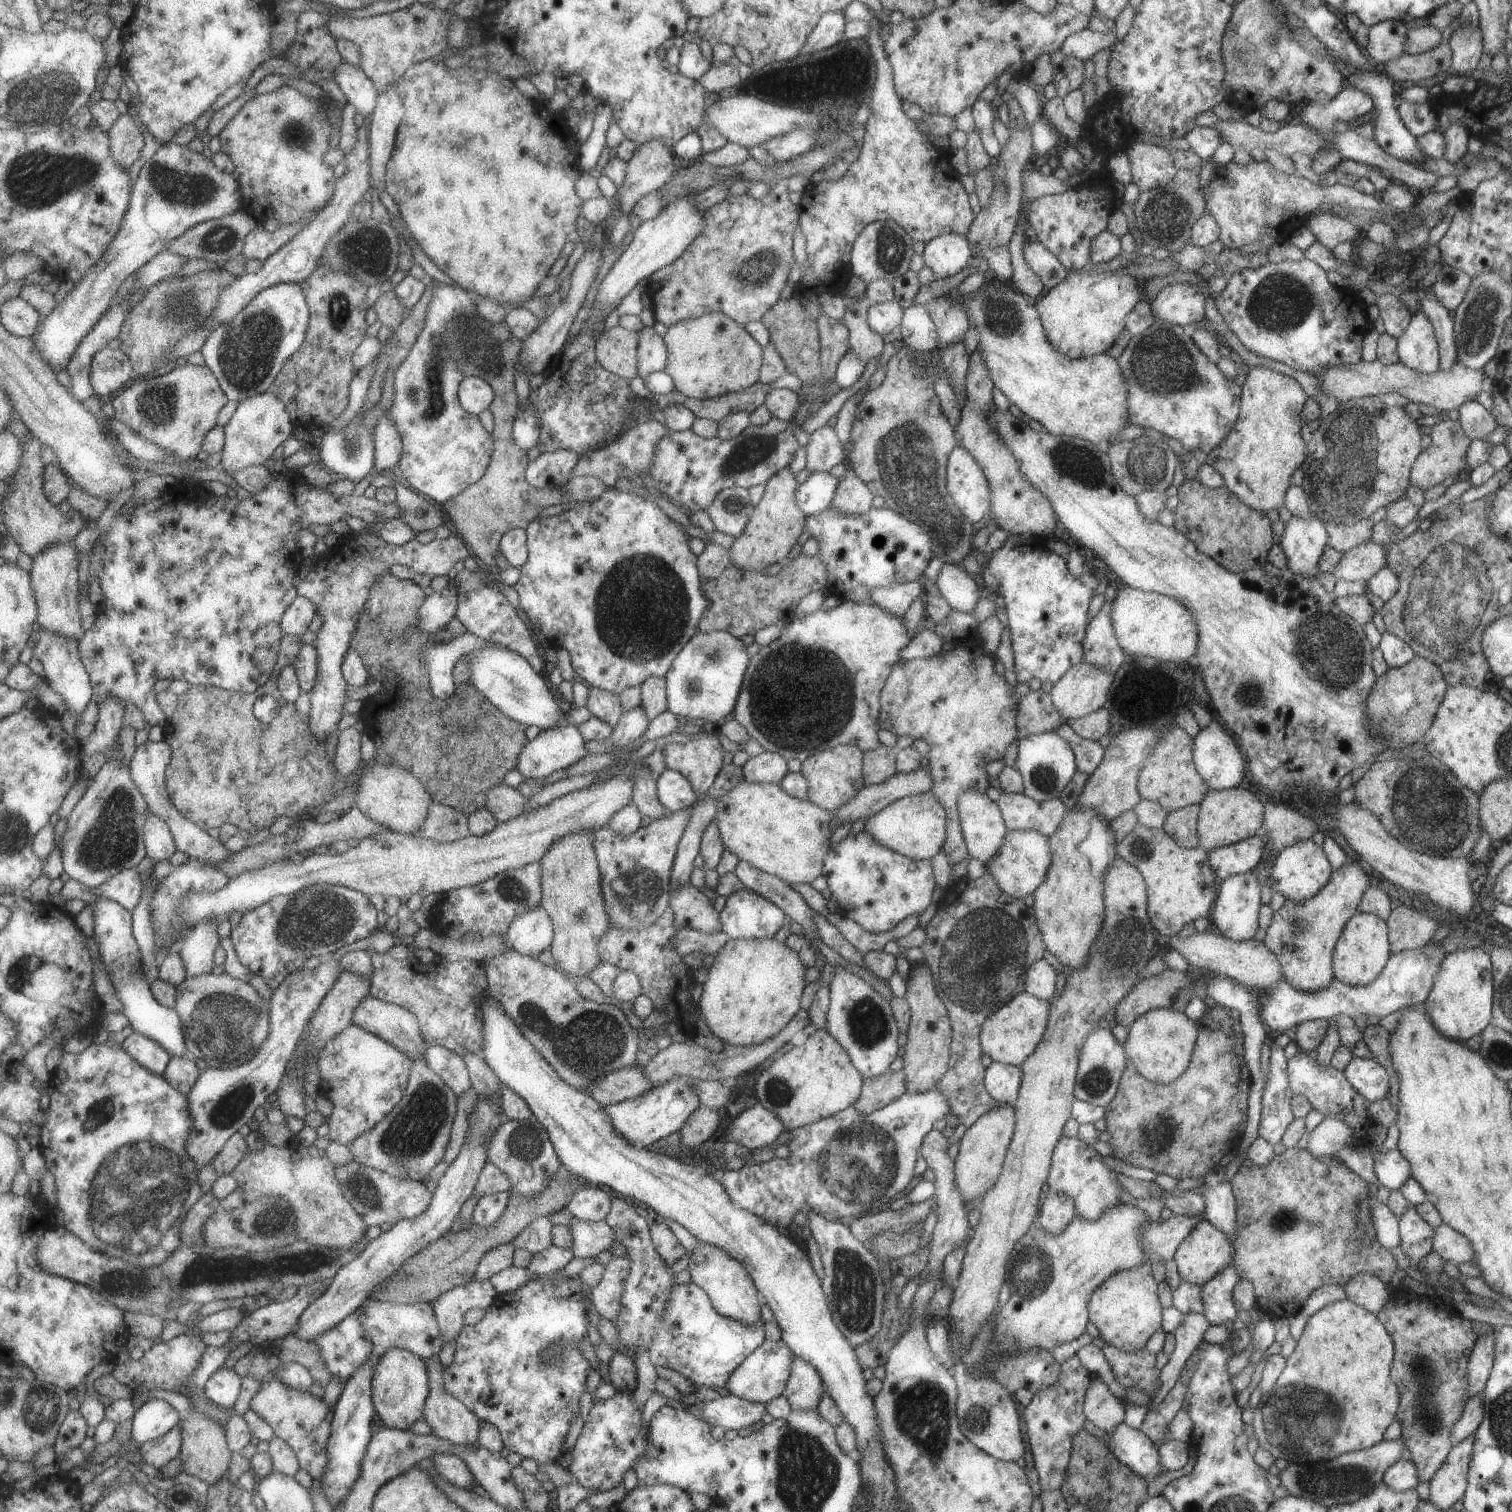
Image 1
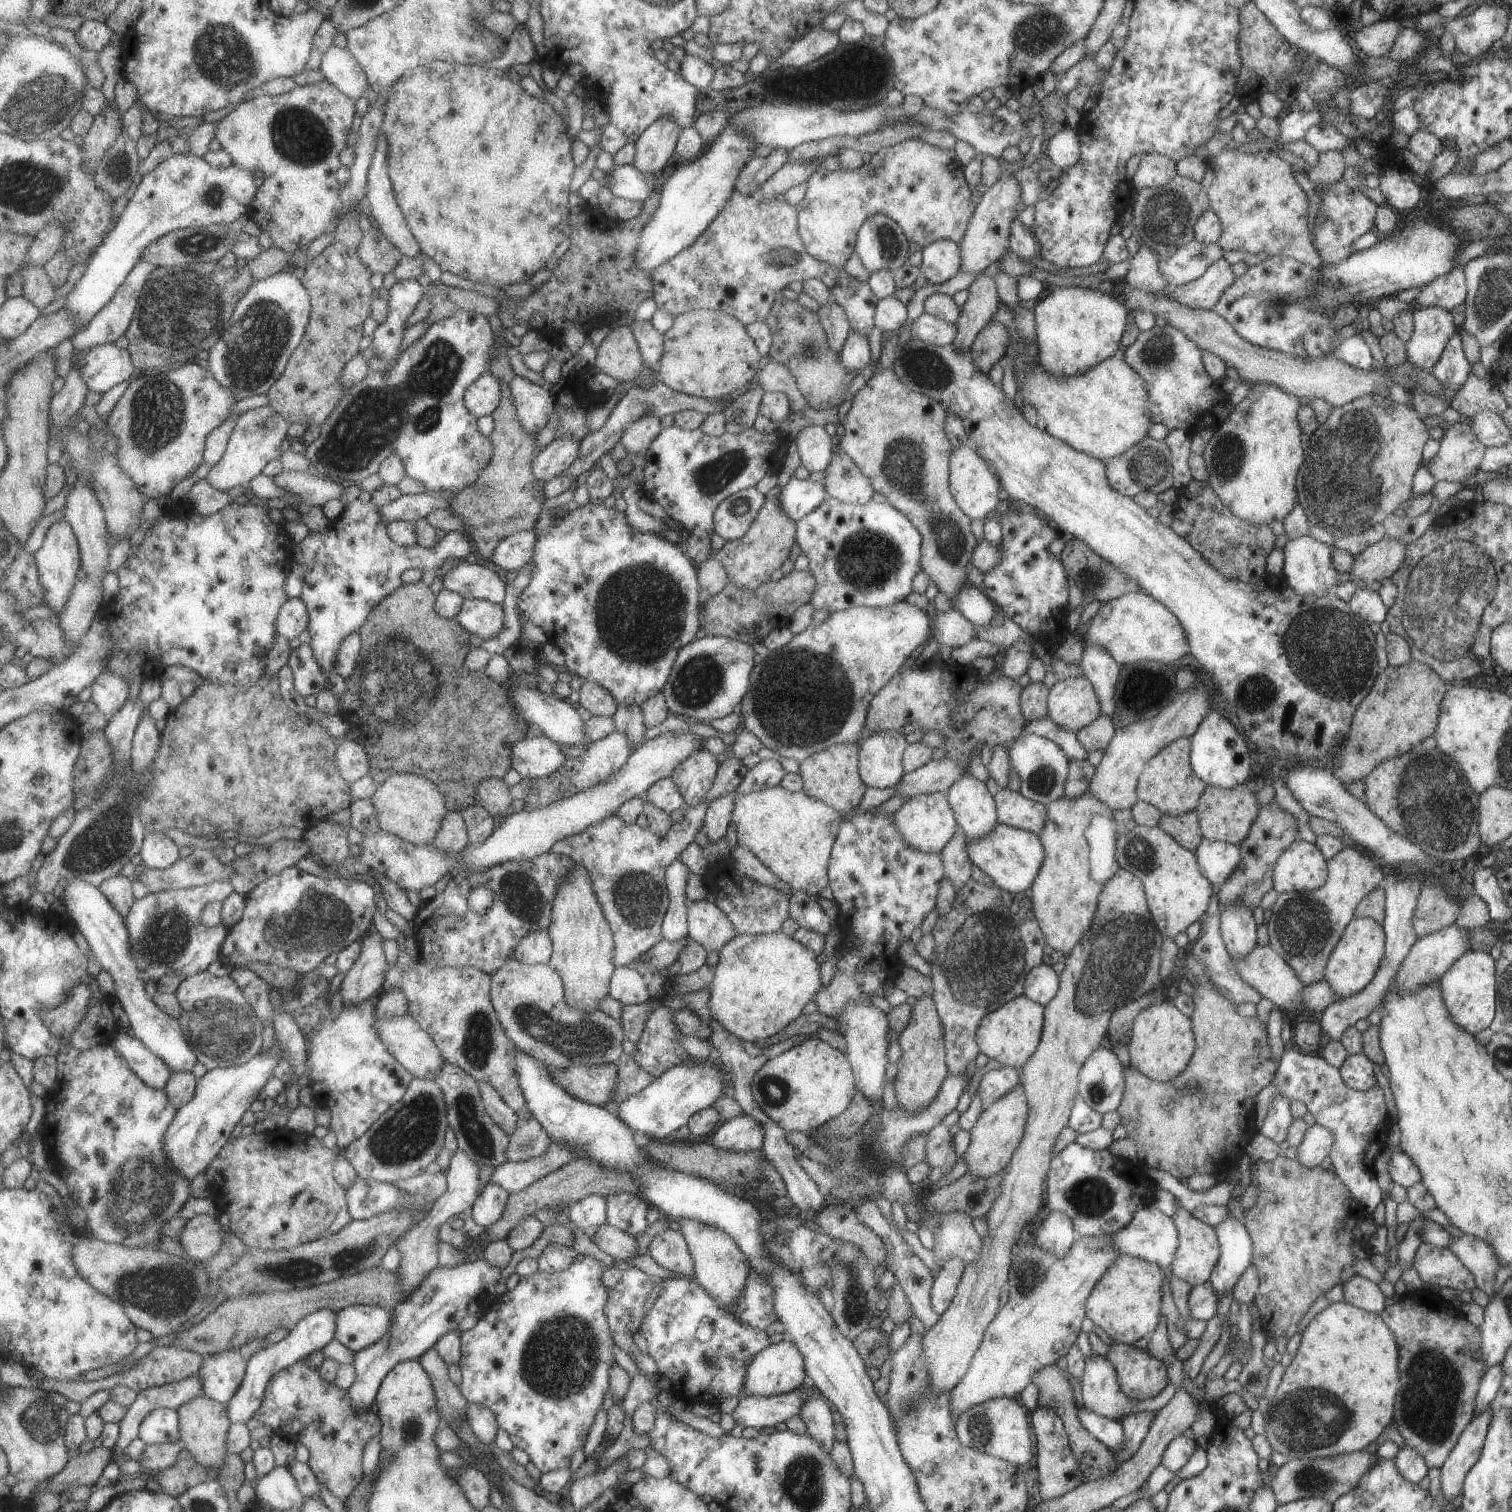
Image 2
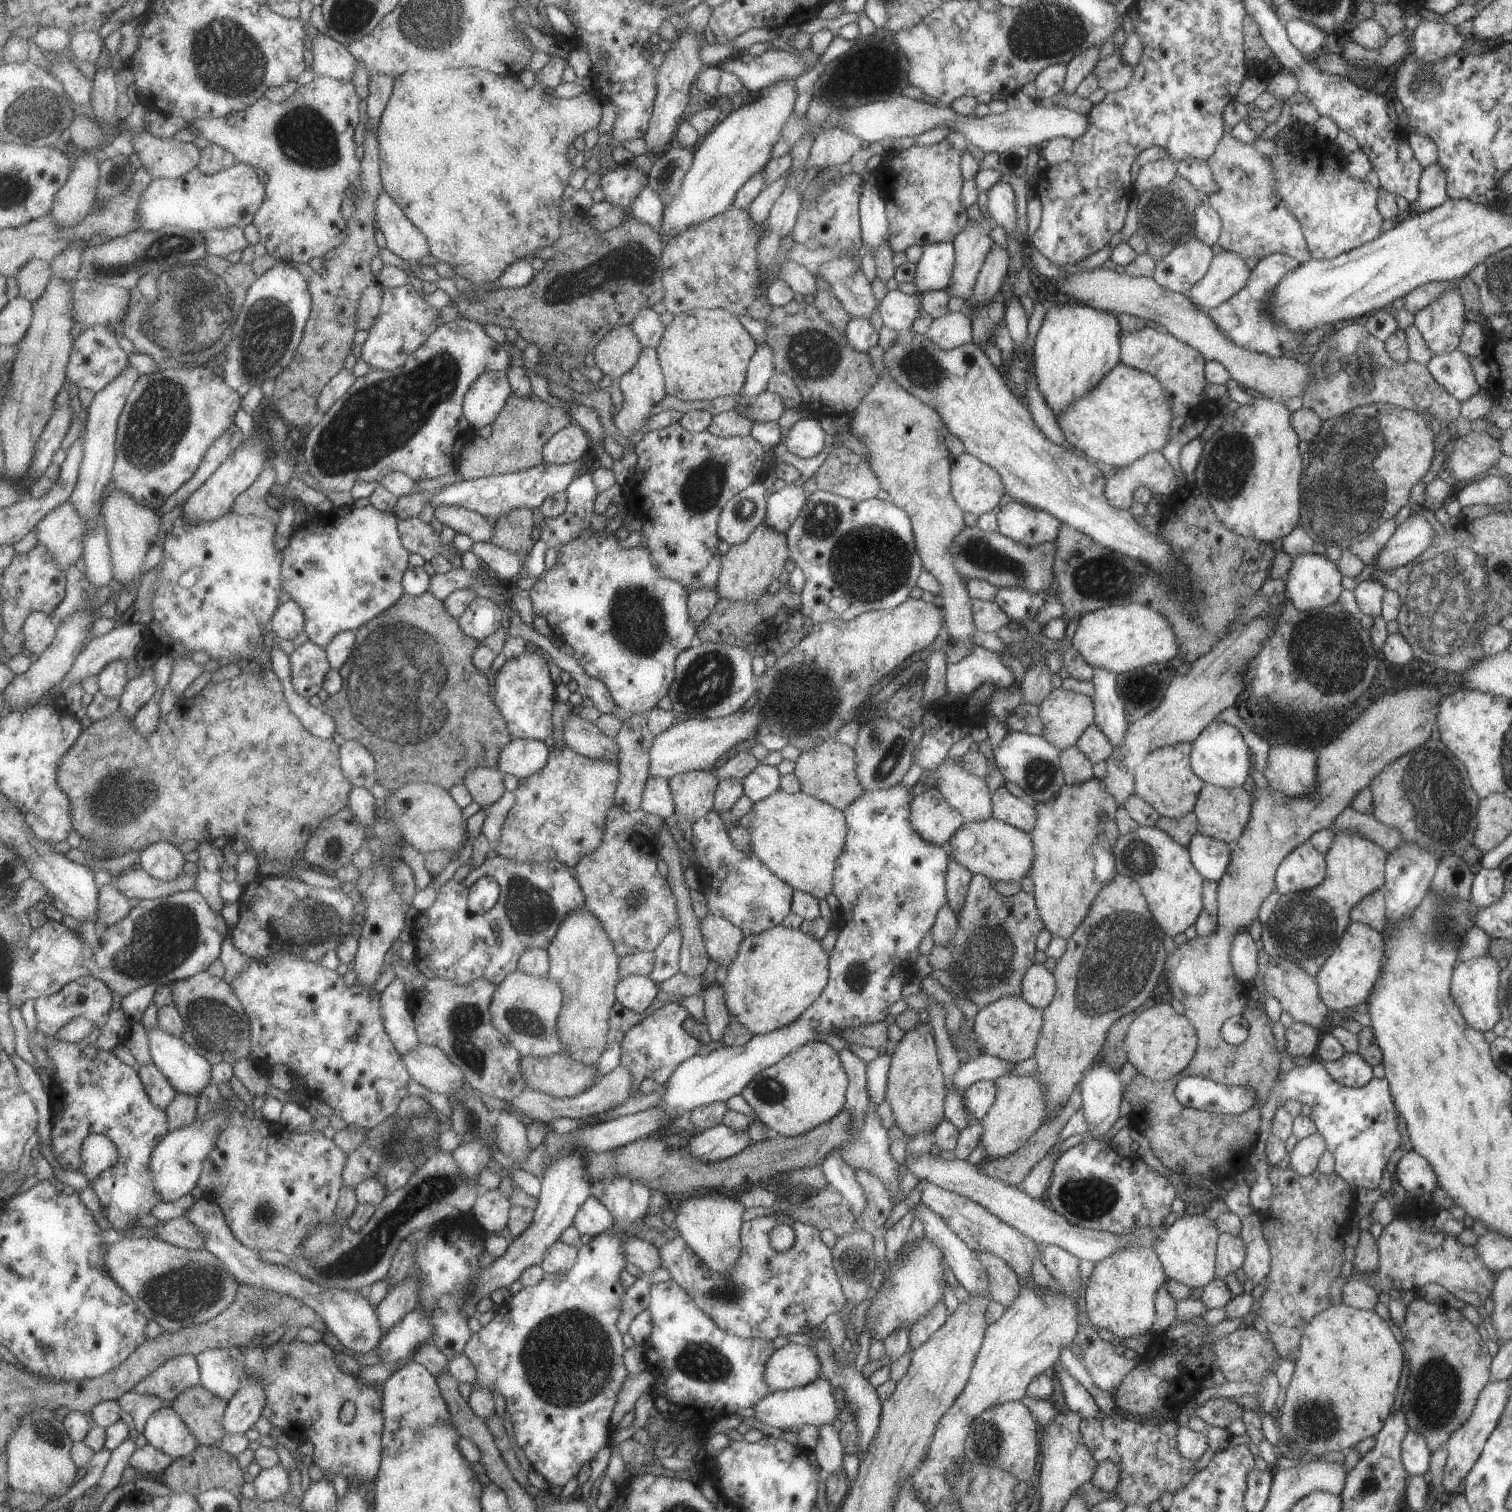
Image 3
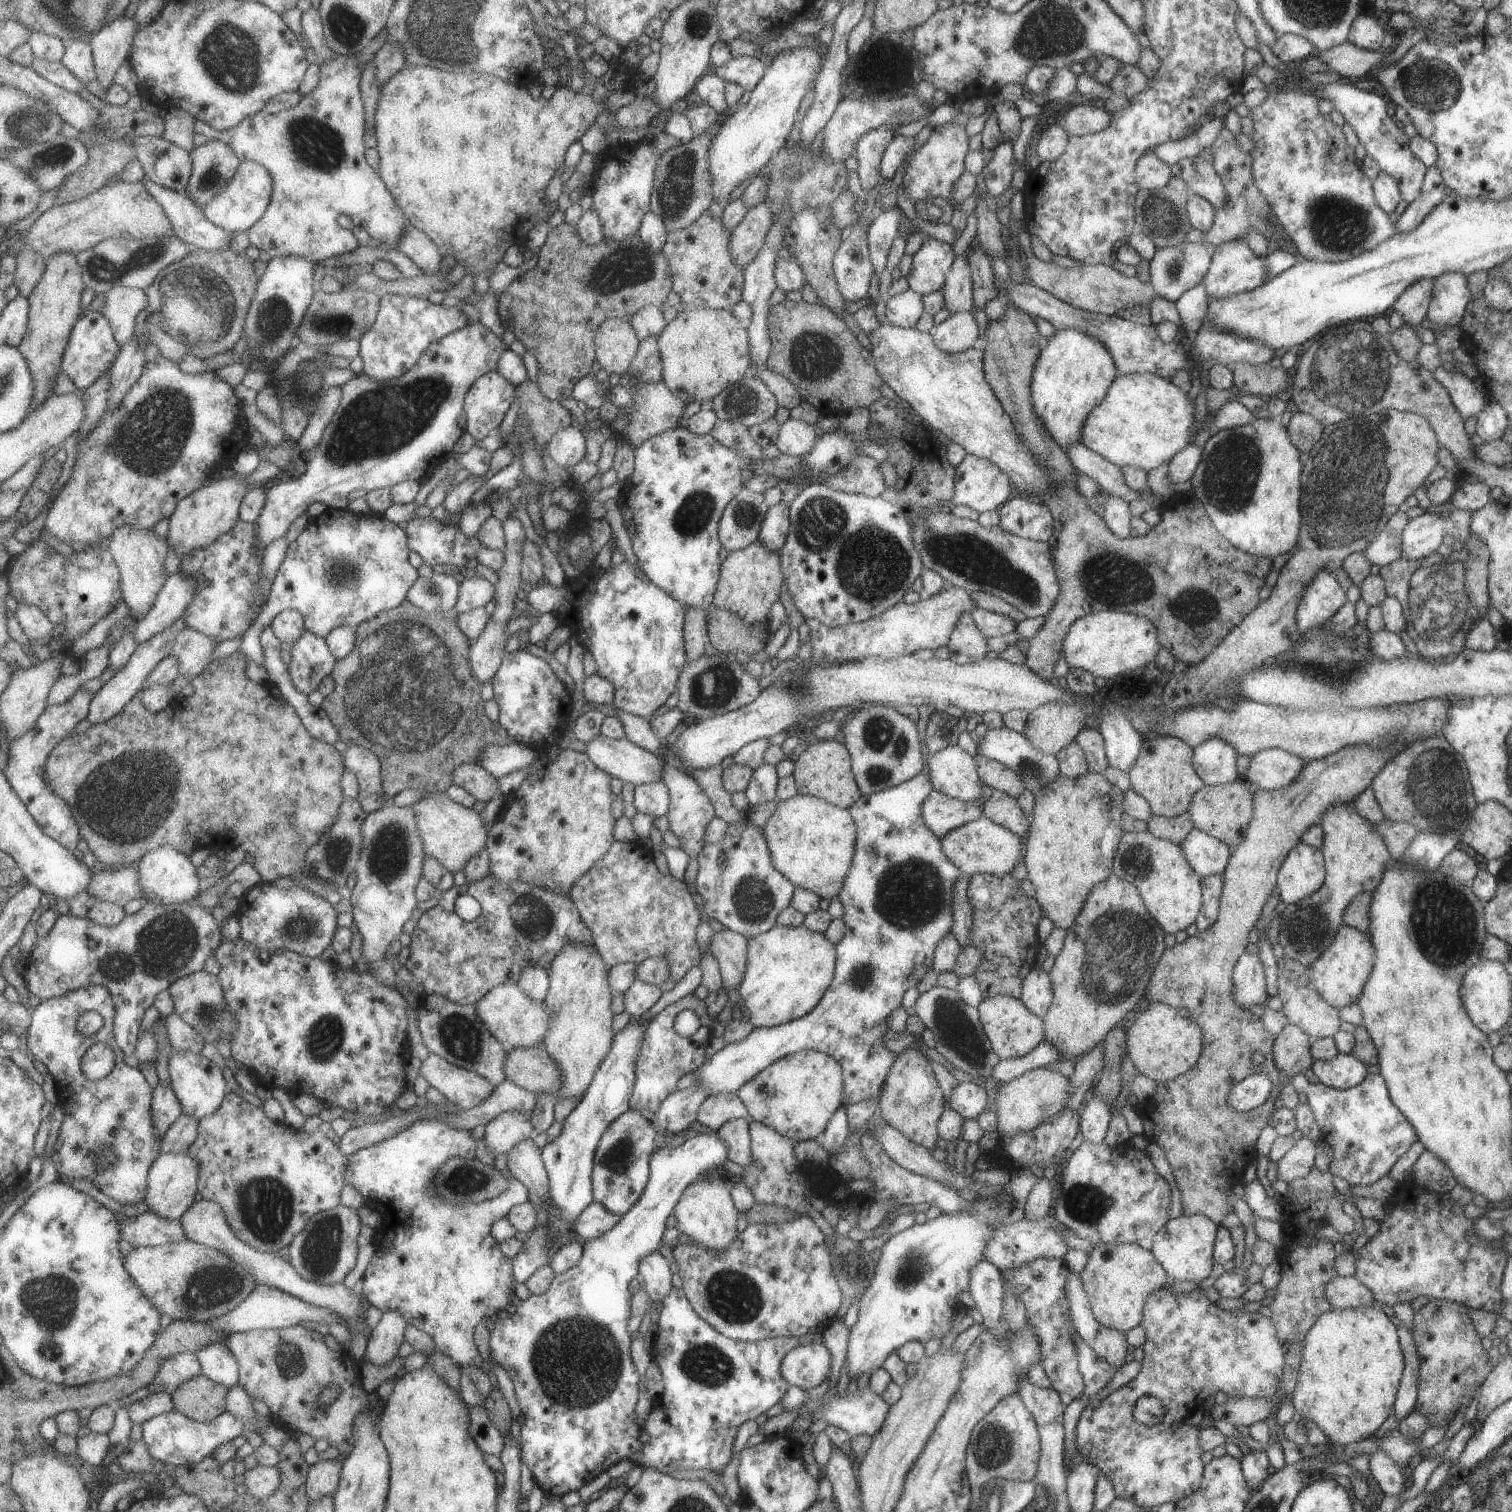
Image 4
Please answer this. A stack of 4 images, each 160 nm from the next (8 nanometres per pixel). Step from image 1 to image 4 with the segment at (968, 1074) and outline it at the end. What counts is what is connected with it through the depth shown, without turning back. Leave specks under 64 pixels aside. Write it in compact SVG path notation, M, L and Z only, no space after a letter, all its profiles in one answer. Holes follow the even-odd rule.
M1011 873L1001 876L988 874L974 874L968 879L967 898L972 908L972 929L970 932L970 944L981 952L982 960L976 968L973 976L977 979L982 998L997 995L1007 995L1019 999L1022 993L1022 982L1027 973L1035 966L1037 950L1041 943L1037 938L1037 920L1042 915L1039 903L1023 894L1020 881L1017 881Z

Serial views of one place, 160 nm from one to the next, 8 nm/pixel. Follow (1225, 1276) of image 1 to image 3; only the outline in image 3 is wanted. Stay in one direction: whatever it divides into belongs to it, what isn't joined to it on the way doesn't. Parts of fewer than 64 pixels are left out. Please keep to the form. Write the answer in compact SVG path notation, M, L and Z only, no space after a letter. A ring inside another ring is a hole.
M1219 1232L1216 1240L1216 1257L1214 1260L1215 1278L1223 1279L1229 1272L1242 1266L1245 1247L1241 1237L1227 1232Z

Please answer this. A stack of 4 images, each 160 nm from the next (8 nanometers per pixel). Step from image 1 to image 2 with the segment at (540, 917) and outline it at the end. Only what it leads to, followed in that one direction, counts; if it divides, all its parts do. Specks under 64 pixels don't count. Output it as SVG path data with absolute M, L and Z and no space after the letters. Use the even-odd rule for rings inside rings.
M550 931L529 933L516 948L517 960L528 965L549 965L554 951Z

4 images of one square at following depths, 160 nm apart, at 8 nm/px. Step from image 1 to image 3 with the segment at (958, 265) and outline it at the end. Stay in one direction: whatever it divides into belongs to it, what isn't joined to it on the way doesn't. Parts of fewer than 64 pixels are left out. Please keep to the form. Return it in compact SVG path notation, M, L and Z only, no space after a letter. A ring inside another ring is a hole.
M952 242L928 244L922 248L916 262L913 284L920 294L927 291L945 290L954 265Z

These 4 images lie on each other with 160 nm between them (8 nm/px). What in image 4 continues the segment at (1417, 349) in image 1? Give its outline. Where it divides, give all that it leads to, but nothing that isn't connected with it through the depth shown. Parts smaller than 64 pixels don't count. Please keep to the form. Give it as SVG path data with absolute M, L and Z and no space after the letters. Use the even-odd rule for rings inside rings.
M1447 271L1431 280L1432 295L1428 304L1426 319L1439 326L1457 325L1471 299L1466 275L1460 272Z

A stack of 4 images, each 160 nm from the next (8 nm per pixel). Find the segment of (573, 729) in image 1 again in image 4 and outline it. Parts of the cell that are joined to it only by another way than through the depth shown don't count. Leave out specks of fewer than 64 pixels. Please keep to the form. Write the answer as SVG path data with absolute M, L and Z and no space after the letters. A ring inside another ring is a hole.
M513 742L510 745L491 745L480 752L479 764L483 765L498 779L529 766L541 757L541 753L523 743Z

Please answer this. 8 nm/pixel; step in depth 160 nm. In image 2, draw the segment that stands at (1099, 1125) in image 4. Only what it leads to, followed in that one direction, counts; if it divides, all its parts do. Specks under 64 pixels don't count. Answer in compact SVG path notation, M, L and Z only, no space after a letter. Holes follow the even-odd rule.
M1102 1043L1085 1060L1078 1074L1078 1097L1101 1116L1121 1104L1123 1067L1109 1043Z

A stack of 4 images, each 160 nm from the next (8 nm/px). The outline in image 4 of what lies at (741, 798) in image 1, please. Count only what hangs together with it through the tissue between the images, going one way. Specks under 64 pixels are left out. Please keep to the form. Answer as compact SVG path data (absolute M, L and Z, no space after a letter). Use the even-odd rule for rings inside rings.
M795 795L784 801L777 801L773 814L762 827L762 833L771 857L772 865L795 887L813 892L820 899L837 898L843 879L849 870L854 850L856 828L848 809L833 806L823 799L809 795Z

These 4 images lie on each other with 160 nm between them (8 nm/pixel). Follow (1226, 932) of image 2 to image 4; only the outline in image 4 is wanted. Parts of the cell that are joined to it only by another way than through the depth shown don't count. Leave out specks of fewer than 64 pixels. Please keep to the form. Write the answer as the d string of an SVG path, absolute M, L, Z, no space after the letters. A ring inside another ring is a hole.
M1244 951L1236 960L1232 970L1232 997L1234 1003L1245 1010L1268 1000L1264 970L1256 954Z

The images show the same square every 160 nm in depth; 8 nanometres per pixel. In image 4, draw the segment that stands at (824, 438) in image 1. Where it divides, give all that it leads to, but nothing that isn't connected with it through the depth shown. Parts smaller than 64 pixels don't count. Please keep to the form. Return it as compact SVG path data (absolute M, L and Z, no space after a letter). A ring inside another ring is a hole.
M789 418L778 426L775 446L781 454L800 457L810 451L818 434L819 431L815 426Z

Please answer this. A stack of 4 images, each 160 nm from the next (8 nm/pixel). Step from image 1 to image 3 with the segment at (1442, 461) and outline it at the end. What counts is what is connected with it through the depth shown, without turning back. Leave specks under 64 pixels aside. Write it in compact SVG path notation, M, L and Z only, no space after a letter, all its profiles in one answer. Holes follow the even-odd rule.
M1470 430L1465 436L1457 437L1453 450L1445 455L1444 476L1450 482L1471 481L1483 472L1493 472L1493 468L1502 455L1499 441L1485 432Z

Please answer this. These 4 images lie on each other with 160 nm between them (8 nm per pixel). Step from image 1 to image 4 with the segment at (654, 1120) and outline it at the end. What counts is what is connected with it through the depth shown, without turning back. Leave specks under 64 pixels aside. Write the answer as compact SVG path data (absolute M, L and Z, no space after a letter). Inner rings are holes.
M916 774L913 778L895 785L894 787L885 789L875 794L861 795L855 804L849 808L849 814L855 823L856 837L854 840L854 850L852 854L851 864L845 878L842 882L841 890L837 899L842 904L844 914L842 921L844 922L844 935L834 946L836 959L834 966L834 975L829 984L828 989L823 993L821 1000L802 1017L793 1019L792 1021L778 1024L774 1027L754 1027L754 1029L739 1042L729 1043L727 1046L715 1052L710 1056L709 1062L699 1065L693 1073L696 1074L698 1081L695 1085L703 1087L710 1095L717 1093L735 1093L736 1090L749 1079L752 1079L760 1070L769 1066L772 1062L783 1058L785 1055L796 1053L800 1050L811 1049L826 1054L837 1061L842 1070L843 1090L841 1093L841 1104L850 1109L852 1105L861 1101L870 1101L877 1099L884 1085L885 1077L895 1060L896 1055L886 1048L883 1042L884 1033L888 1030L885 1026L887 1016L899 1008L901 1004L901 996L911 986L917 983L925 976L925 971L932 969L934 950L938 942L942 942L950 933L952 927L952 886L962 872L942 853L940 840L926 827L924 823L921 803L925 800L927 794L931 792L932 786L929 777L925 774Z

